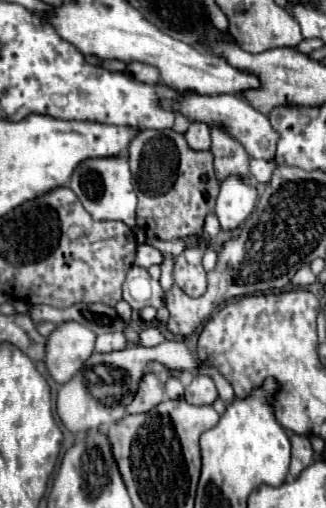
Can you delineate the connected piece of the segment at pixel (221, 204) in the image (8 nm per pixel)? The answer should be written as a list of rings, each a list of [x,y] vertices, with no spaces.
[[[229,175],[221,183],[221,191],[217,197],[215,215],[223,229],[239,227],[253,211],[257,201],[257,189],[249,179],[241,179],[241,175]]]

